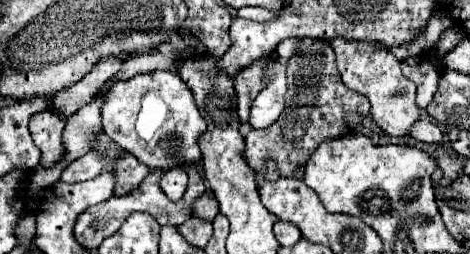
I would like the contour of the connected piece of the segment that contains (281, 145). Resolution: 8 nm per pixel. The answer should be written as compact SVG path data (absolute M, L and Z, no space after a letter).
M303 39L299 53L289 59L287 81L289 91L285 97L283 115L271 127L251 129L245 137L243 157L255 173L263 173L267 161L273 161L283 177L293 177L293 173L309 161L313 151L323 141L333 141L335 137L341 139L353 133L355 125L359 125L369 113L369 101L363 95L343 87L329 41Z

